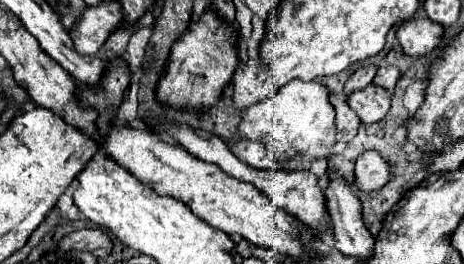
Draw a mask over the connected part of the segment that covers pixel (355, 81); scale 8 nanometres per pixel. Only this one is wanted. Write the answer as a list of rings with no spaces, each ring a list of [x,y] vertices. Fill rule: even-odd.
[[[374,65],[360,67],[360,69],[358,69],[354,75],[350,75],[350,79],[346,81],[346,85],[344,85],[344,93],[350,95],[352,91],[358,91],[358,89],[368,87],[368,85],[372,83],[374,75],[376,75],[376,67],[374,67]]]

